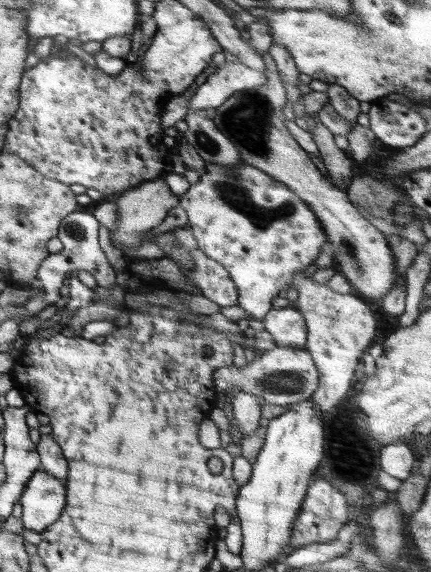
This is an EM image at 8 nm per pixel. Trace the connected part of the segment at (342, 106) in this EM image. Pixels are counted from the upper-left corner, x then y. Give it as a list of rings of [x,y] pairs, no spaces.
[[[317,79],[312,80],[309,85],[314,92],[322,91],[328,96],[329,104],[343,115],[346,122],[357,122],[360,115],[360,100],[356,99],[345,87],[336,83],[324,83]]]

